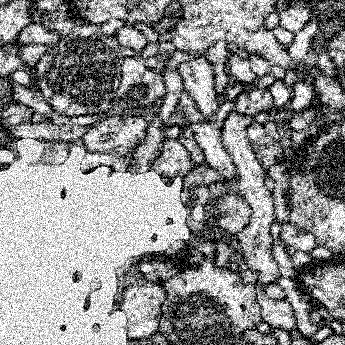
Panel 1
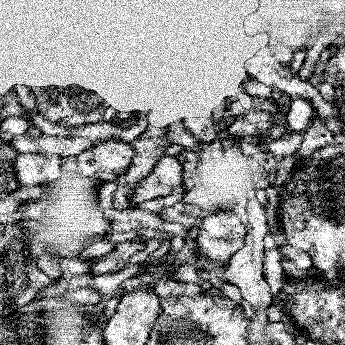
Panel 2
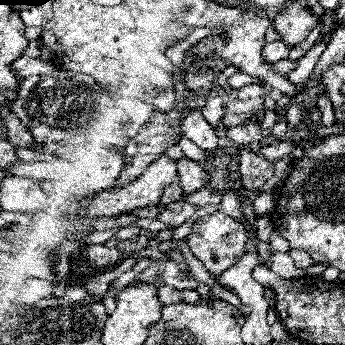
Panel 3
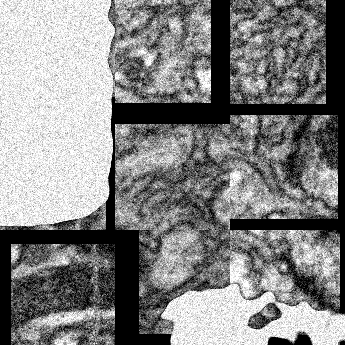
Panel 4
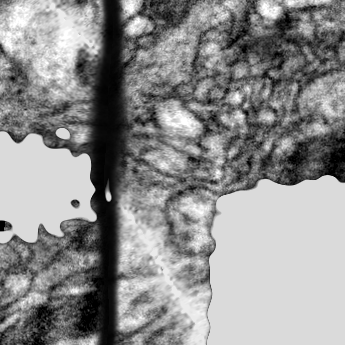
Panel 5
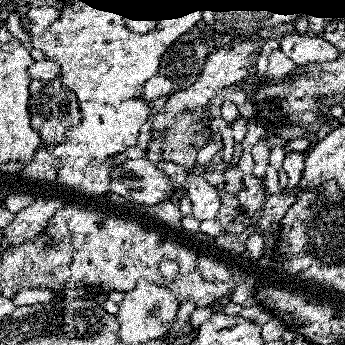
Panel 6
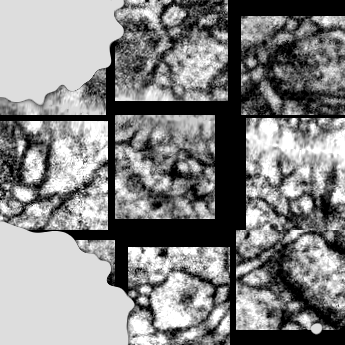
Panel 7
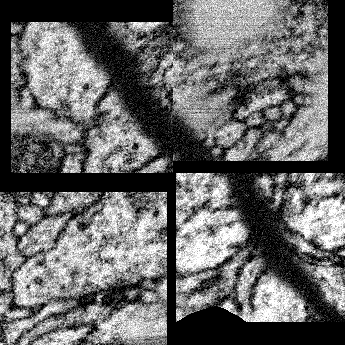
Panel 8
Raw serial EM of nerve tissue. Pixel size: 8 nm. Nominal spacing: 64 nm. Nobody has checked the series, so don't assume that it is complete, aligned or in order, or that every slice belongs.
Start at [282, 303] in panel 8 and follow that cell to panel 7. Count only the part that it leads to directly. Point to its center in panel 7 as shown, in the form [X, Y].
[248, 323]

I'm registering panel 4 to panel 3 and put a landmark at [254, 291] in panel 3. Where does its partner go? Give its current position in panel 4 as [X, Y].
[269, 238]

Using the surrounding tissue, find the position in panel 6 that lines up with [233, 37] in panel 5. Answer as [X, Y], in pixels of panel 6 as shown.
[247, 96]

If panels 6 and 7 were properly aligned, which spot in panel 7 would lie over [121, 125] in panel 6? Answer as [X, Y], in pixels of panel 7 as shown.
[135, 47]

